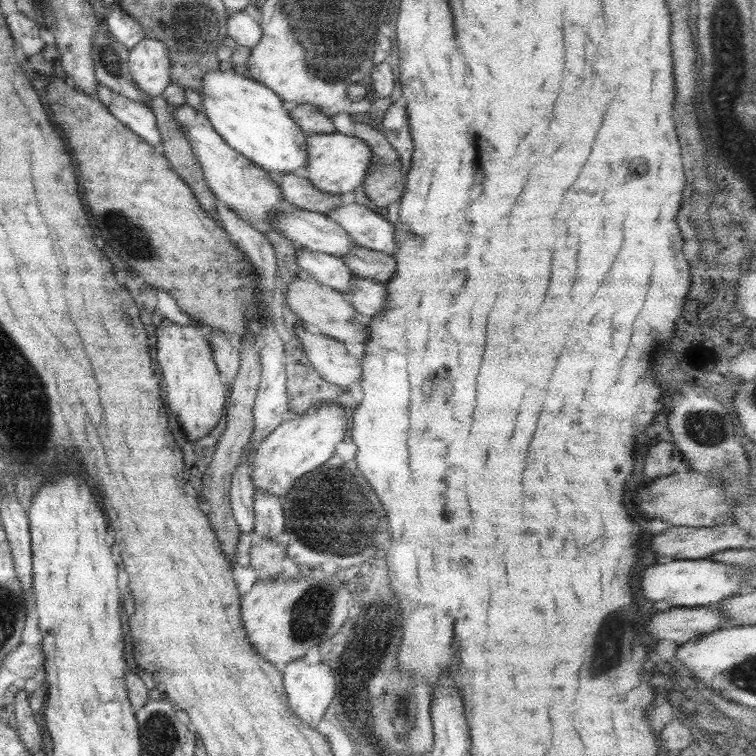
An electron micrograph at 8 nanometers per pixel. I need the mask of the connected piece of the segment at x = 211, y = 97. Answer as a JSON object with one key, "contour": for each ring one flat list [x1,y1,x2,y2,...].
{"contour":[[211,70,201,78,201,111,211,128,230,146,247,158,253,166,265,170,270,176,279,174,302,173,307,162,305,134,283,109,283,101,272,90,255,80,239,75,234,71]]}

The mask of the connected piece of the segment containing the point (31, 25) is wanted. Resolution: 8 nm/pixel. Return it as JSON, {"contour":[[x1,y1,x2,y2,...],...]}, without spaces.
{"contour":[[17,11,7,14,4,19,11,38,19,44,19,48,21,48,25,57,37,54,42,50,45,44,39,39,38,29,40,25,31,21,29,15,26,16]]}

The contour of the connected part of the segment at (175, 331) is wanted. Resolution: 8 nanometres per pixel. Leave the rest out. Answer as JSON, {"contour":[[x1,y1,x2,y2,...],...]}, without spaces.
{"contour":[[162,318,155,330,155,360,162,374,160,384,166,390,164,405,175,416,185,438,195,444,200,438,207,437,223,414,228,385,237,372,240,353,219,330,211,329,209,342,203,339,198,325,193,323,179,326]]}

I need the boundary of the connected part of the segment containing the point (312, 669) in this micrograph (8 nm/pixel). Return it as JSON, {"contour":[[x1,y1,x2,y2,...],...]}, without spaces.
{"contour":[[301,657,285,664,281,676,283,691,290,710,302,724,315,730,319,719,324,716,327,706,335,696,335,678,331,678,331,667,321,661,310,664]]}

